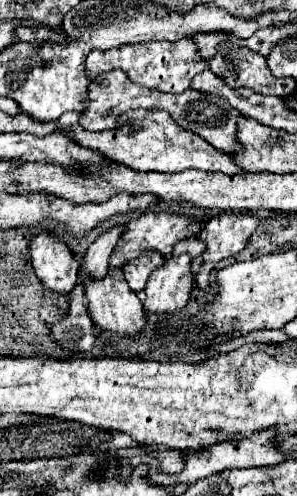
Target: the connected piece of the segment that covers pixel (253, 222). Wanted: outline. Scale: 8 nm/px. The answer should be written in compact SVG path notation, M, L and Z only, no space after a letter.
M249 212L223 214L207 222L199 234L199 238L207 244L207 250L199 256L199 260L191 262L193 280L203 292L211 292L211 272L215 264L223 258L239 254L249 244L257 224L259 218L251 216Z

